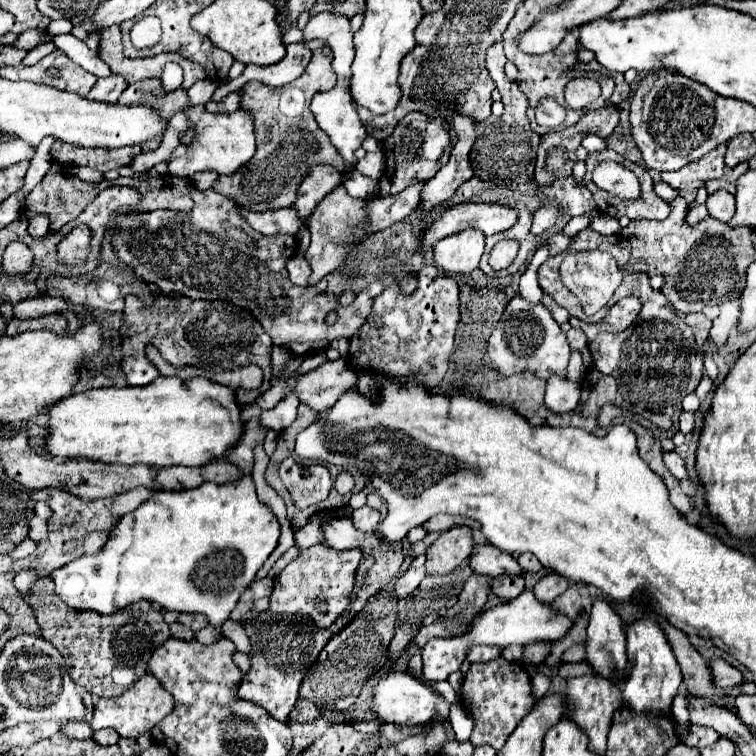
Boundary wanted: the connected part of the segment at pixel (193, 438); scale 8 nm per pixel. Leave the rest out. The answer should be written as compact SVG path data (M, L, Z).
M158 376L148 386L124 386L124 388L94 388L80 394L70 394L58 404L46 410L48 434L44 448L58 458L86 458L104 464L136 466L146 464L154 468L164 466L206 466L210 460L224 456L242 436L240 404L230 388L220 386L208 378L192 378L180 382L180 378Z

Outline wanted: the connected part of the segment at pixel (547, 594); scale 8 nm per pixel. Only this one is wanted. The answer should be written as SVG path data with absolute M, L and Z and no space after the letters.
M546 574L544 578L540 578L536 582L534 596L542 604L552 604L560 594L564 594L564 590L568 590L568 580L566 578L558 576L558 574Z

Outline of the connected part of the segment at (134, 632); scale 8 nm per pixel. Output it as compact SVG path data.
M42 578L24 596L26 604L34 610L36 620L42 628L42 636L58 648L64 656L66 670L72 682L94 696L120 696L138 678L148 672L148 660L152 650L160 642L170 638L170 628L150 602L136 602L118 610L112 616L102 616L98 612L80 612L68 608L54 592L54 580Z

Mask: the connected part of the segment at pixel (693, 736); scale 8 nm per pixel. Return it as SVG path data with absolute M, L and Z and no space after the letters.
M694 724L694 726L690 728L690 734L688 734L688 738L686 738L684 744L688 744L690 748L702 750L702 748L714 744L718 738L720 738L720 734L718 734L716 730L708 728L708 726L696 726L696 724Z

